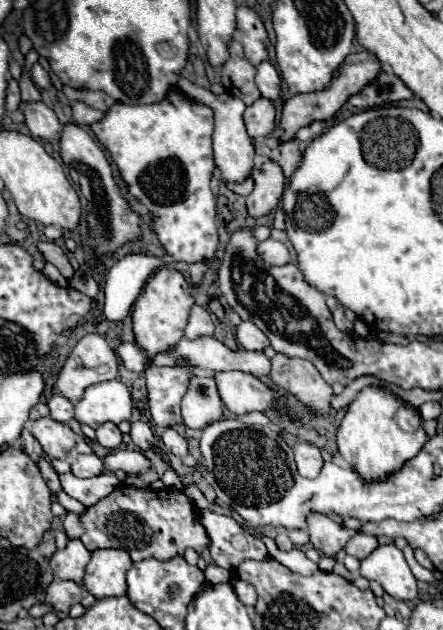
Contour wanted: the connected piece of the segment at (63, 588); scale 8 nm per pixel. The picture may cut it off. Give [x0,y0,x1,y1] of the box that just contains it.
[45,579,83,611]

